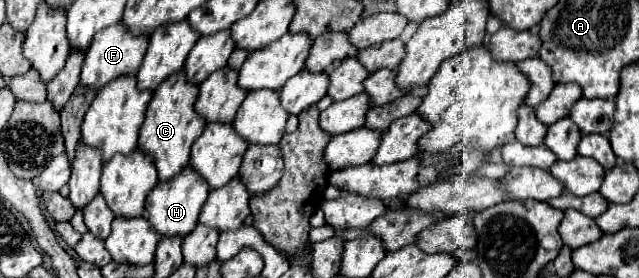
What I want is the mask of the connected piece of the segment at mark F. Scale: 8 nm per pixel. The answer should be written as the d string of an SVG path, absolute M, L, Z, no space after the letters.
M121 22L117 26L109 26L109 30L101 30L101 34L97 34L97 38L93 38L93 46L85 54L85 64L81 70L79 84L83 88L93 88L95 92L99 92L105 84L109 84L115 78L137 74L137 70L141 68L141 60L145 56L147 44L149 42L137 42L135 38L129 38L129 34L125 34L125 26L121 26Z

